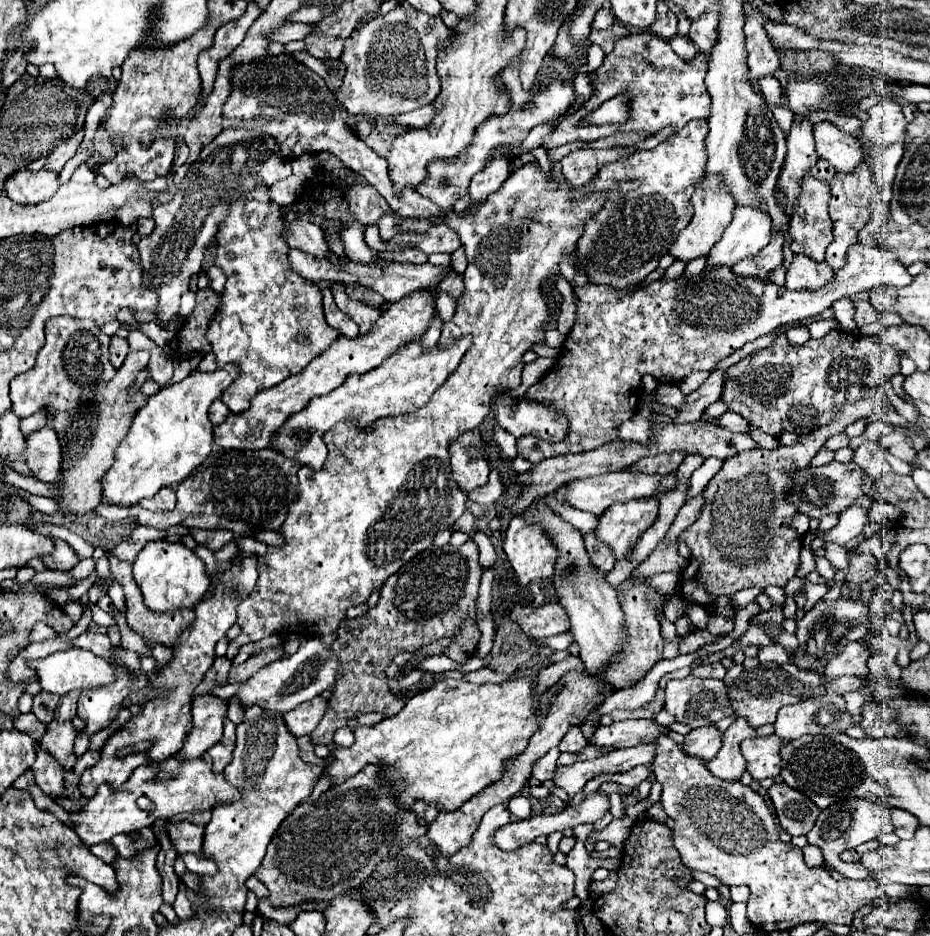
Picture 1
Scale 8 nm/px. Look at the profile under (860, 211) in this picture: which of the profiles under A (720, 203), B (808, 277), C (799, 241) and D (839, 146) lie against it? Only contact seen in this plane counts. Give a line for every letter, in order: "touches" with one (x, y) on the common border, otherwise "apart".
A: apart
B: touches (829, 266)
C: touches (831, 221)
D: touches (850, 171)

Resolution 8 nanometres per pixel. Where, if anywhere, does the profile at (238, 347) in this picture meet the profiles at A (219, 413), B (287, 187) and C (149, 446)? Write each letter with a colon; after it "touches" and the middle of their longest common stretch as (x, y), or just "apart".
A: touches (225, 405)
B: touches (271, 198)
C: touches (234, 379)

